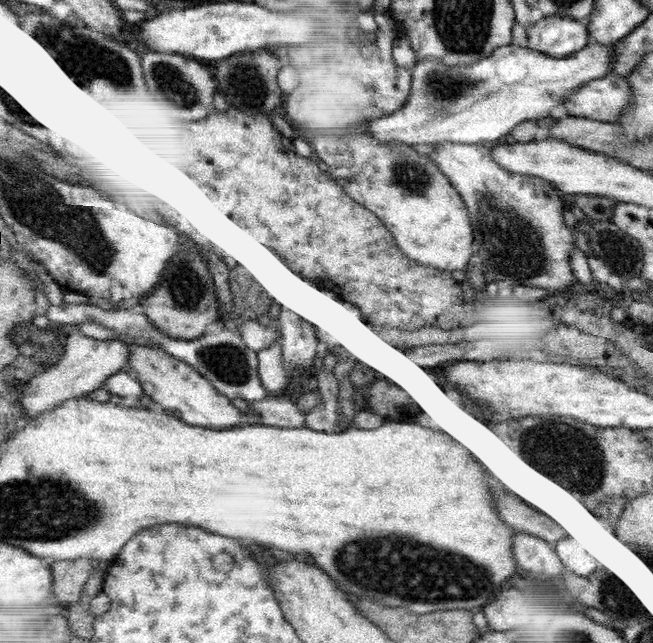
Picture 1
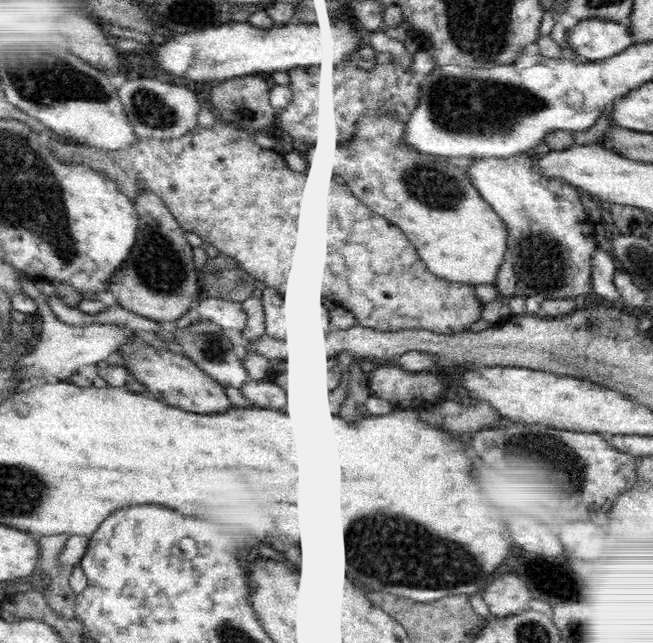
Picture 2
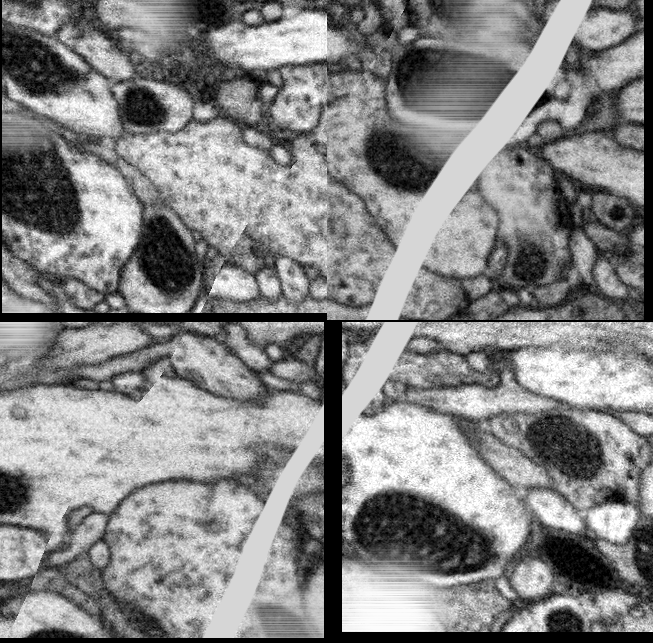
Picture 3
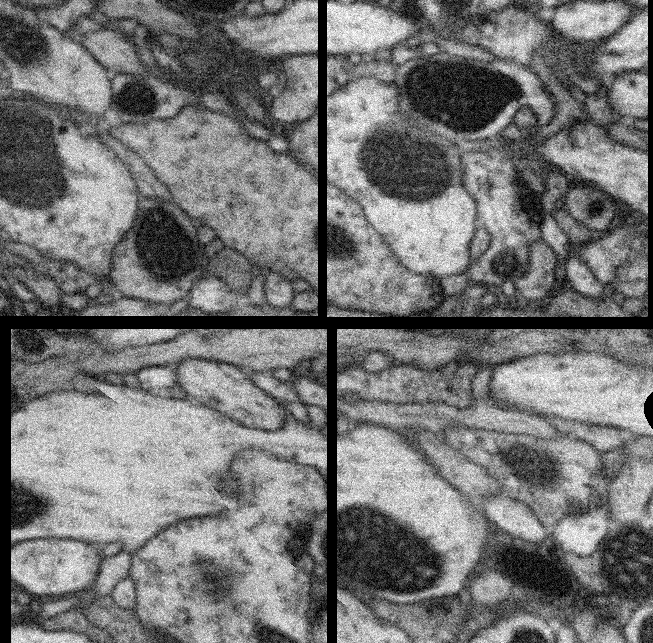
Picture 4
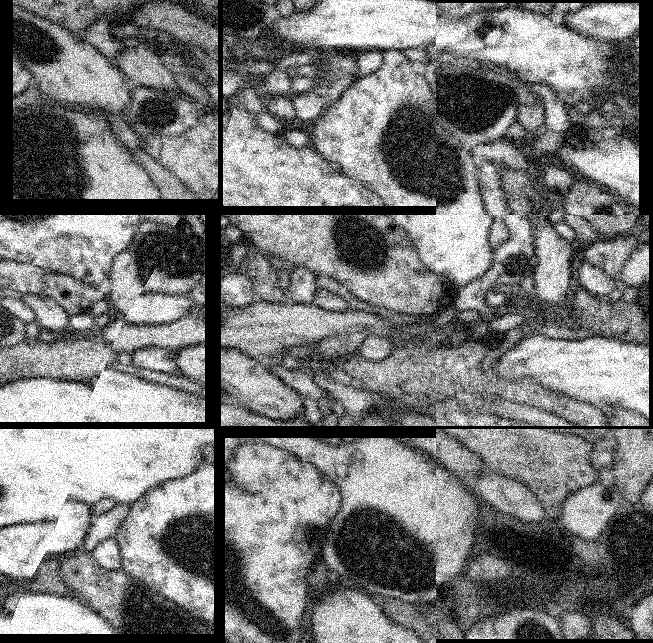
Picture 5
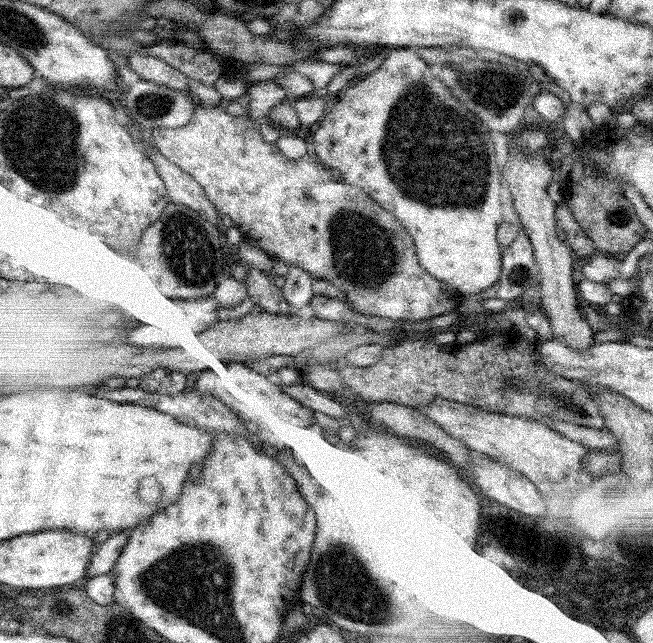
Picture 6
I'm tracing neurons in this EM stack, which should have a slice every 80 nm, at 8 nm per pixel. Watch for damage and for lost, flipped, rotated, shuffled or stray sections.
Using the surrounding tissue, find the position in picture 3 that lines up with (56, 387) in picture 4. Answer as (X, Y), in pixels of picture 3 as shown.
(21, 375)

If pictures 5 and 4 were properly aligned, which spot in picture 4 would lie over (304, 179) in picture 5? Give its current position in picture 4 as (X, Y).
(278, 186)

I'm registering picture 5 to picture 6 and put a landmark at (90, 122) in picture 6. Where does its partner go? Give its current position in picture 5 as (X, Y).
(88, 132)

